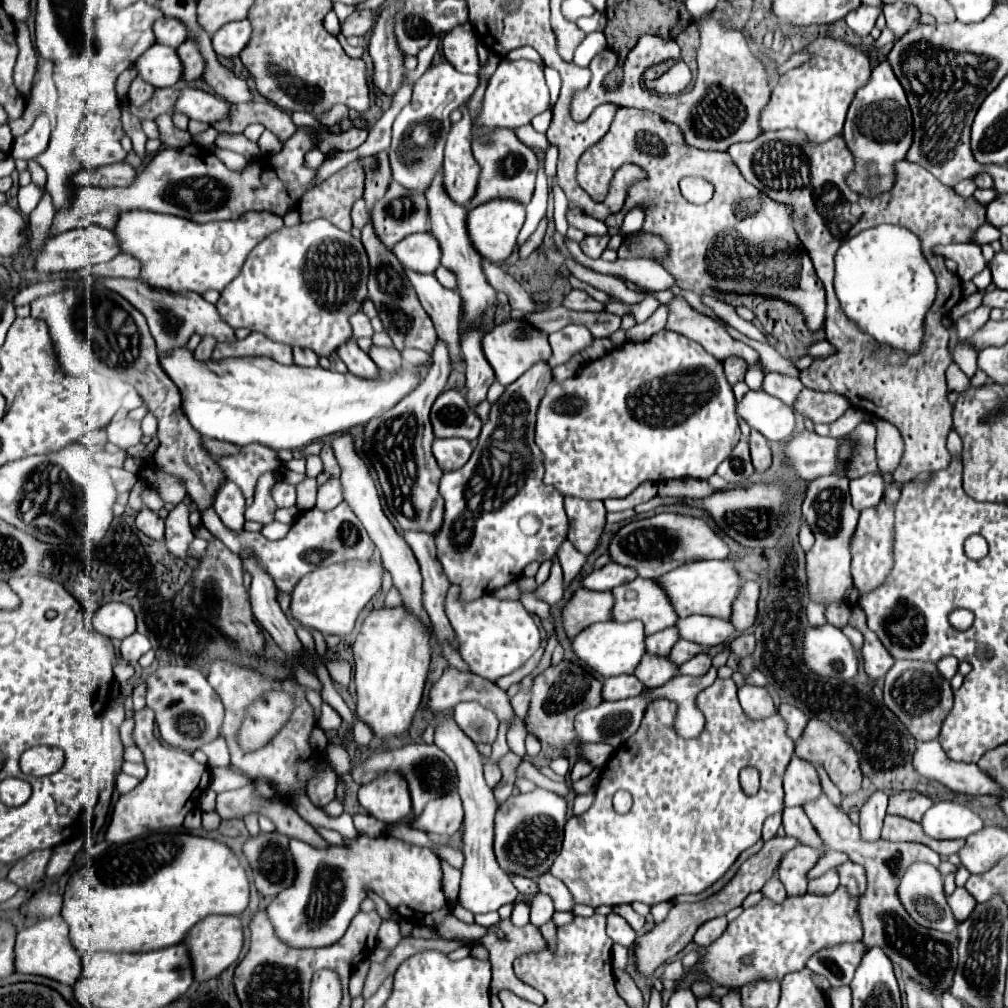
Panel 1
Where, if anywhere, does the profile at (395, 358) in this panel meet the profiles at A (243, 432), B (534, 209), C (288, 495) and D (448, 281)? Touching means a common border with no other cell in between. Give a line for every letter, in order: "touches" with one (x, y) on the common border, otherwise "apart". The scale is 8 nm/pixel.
A: touches (392, 372)
B: apart
C: apart
D: apart

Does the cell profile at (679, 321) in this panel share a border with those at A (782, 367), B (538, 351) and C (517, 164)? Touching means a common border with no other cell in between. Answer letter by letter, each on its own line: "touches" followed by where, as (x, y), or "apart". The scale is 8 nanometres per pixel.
A: touches (743, 343)
B: apart
C: apart

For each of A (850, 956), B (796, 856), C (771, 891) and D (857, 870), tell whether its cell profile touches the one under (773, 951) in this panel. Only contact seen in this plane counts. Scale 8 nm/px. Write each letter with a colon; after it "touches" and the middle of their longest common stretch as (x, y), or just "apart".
A: touches (829, 946)
B: touches (797, 896)
C: touches (775, 901)
D: touches (849, 891)

